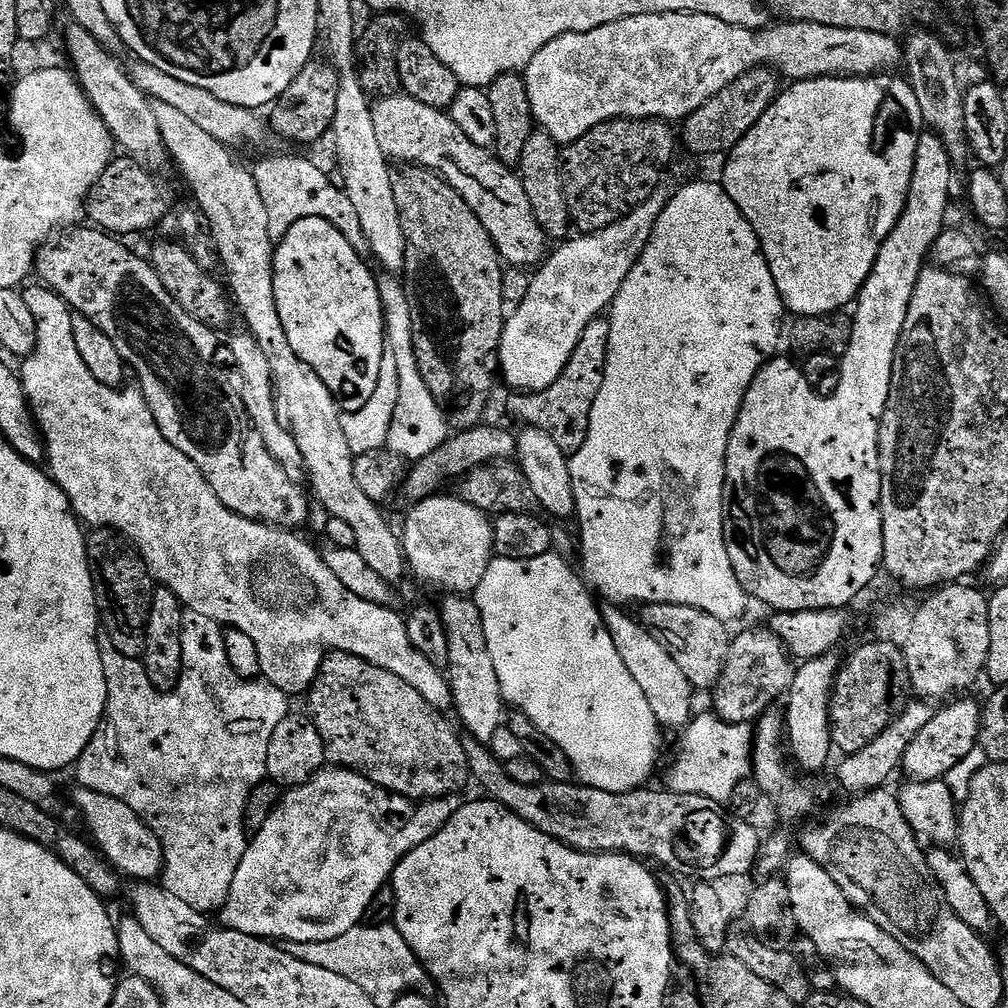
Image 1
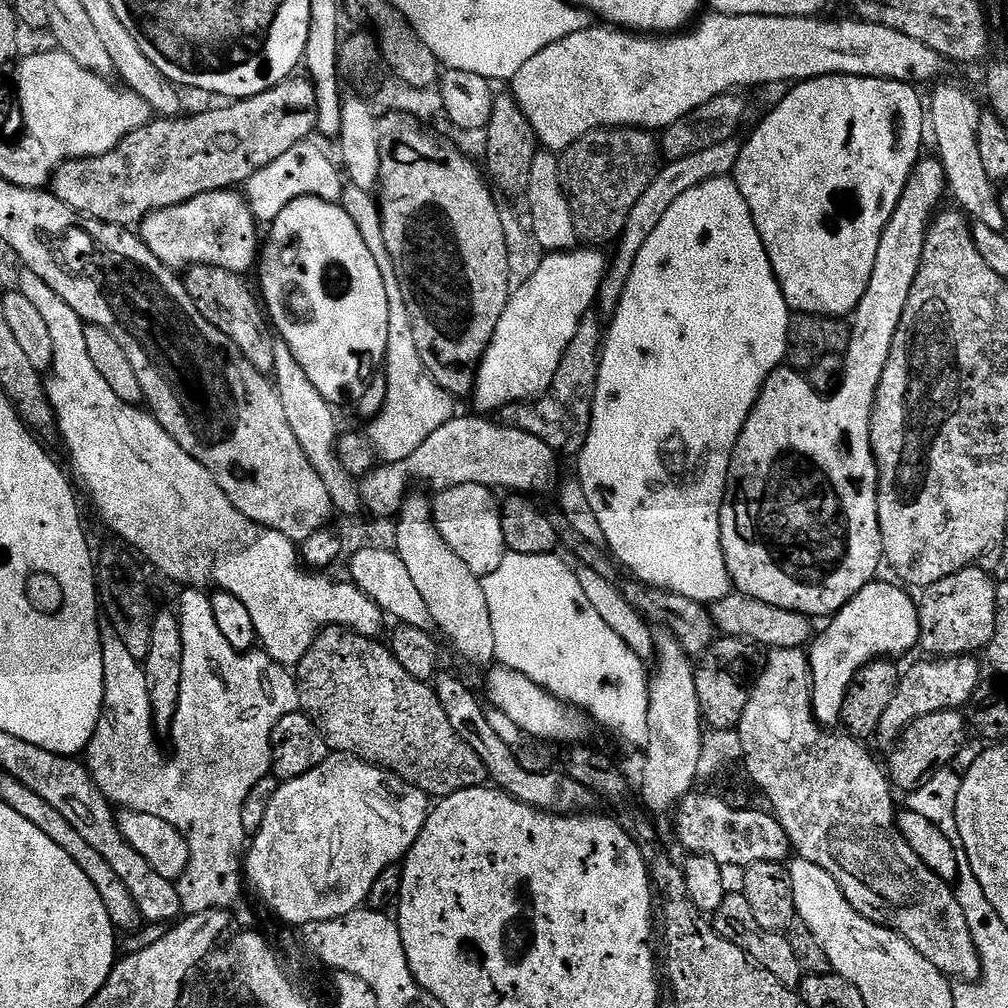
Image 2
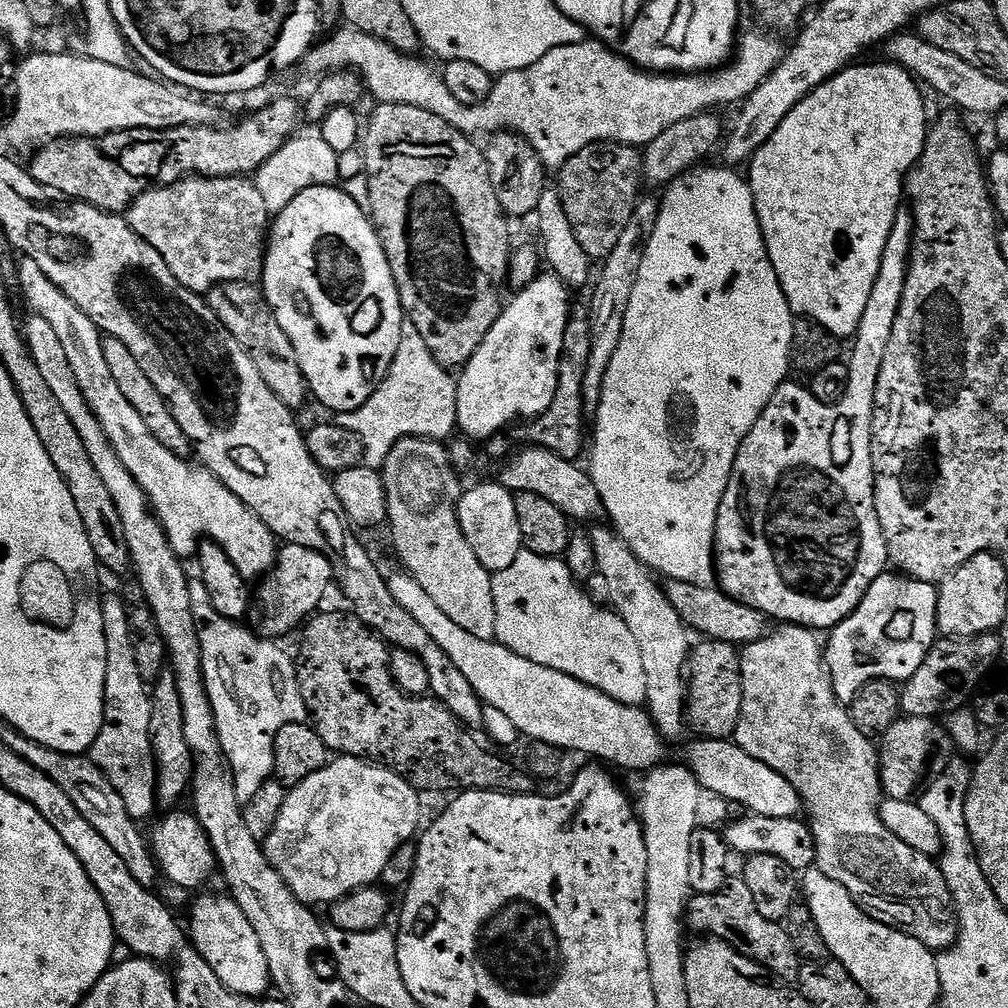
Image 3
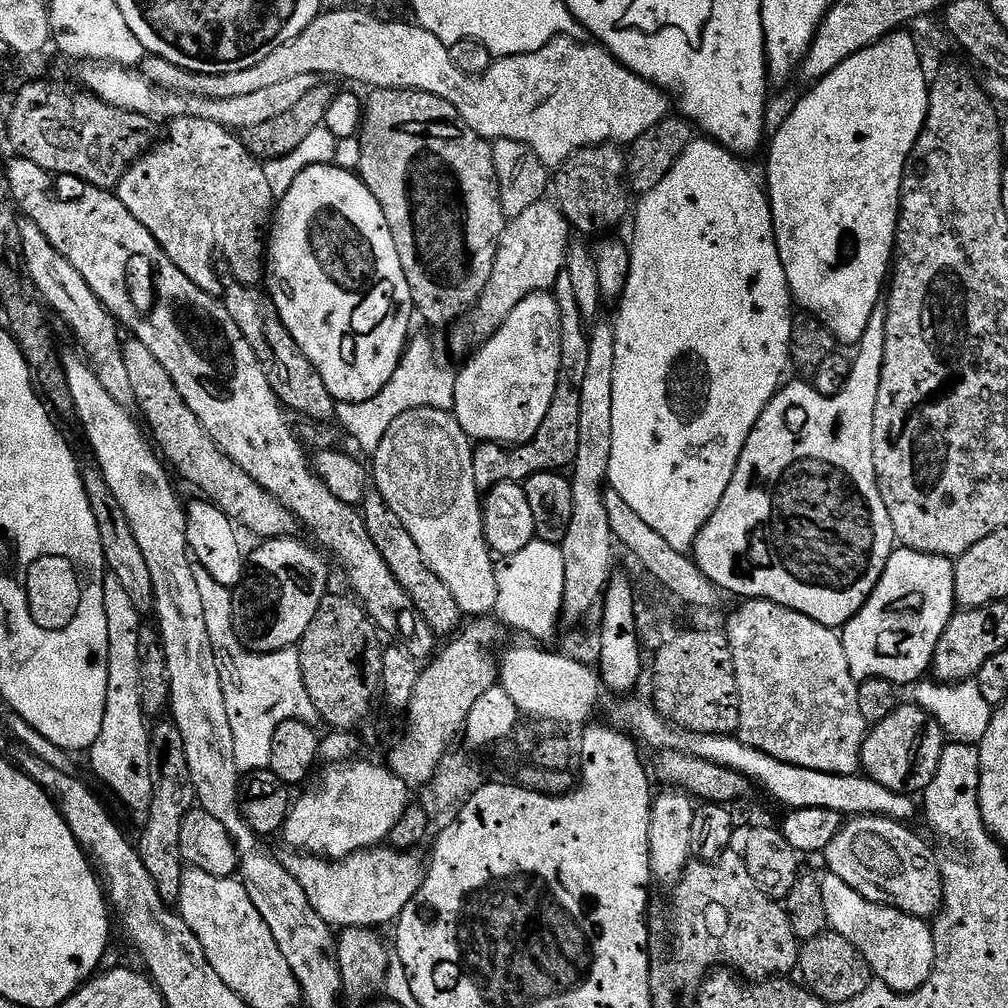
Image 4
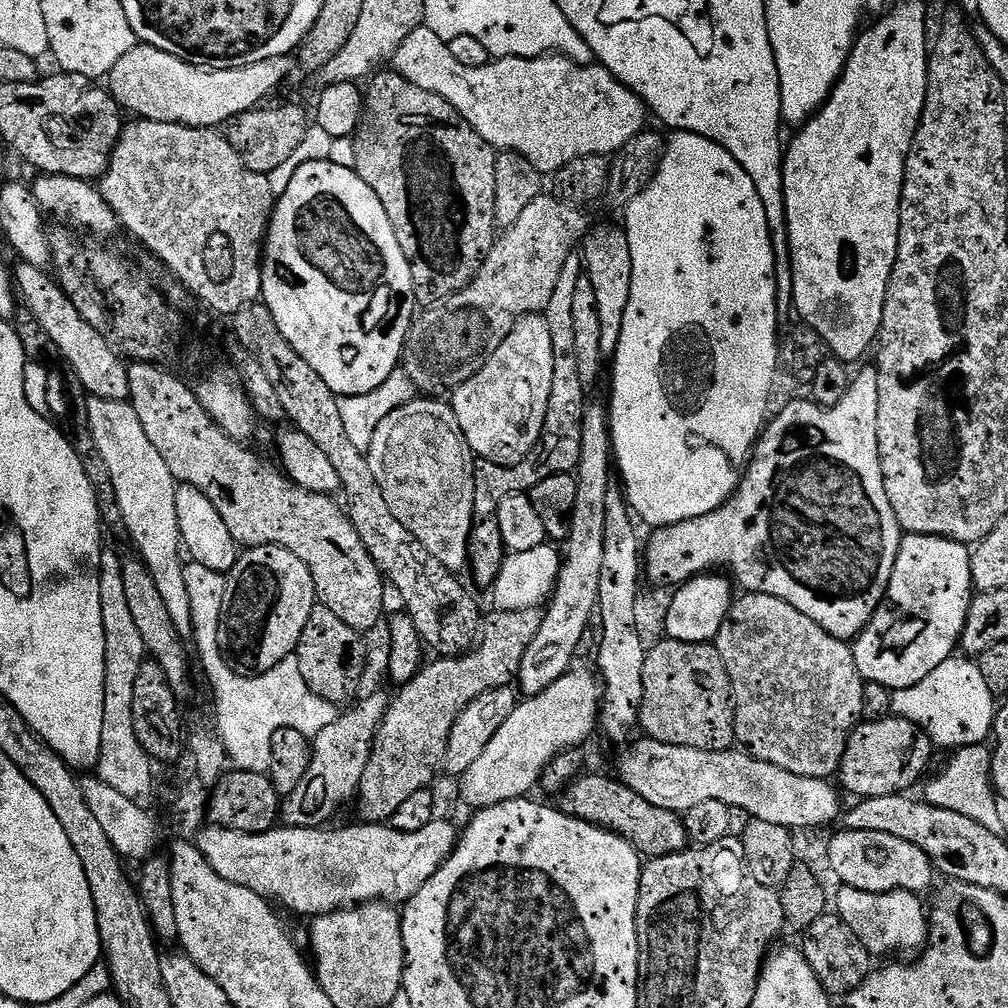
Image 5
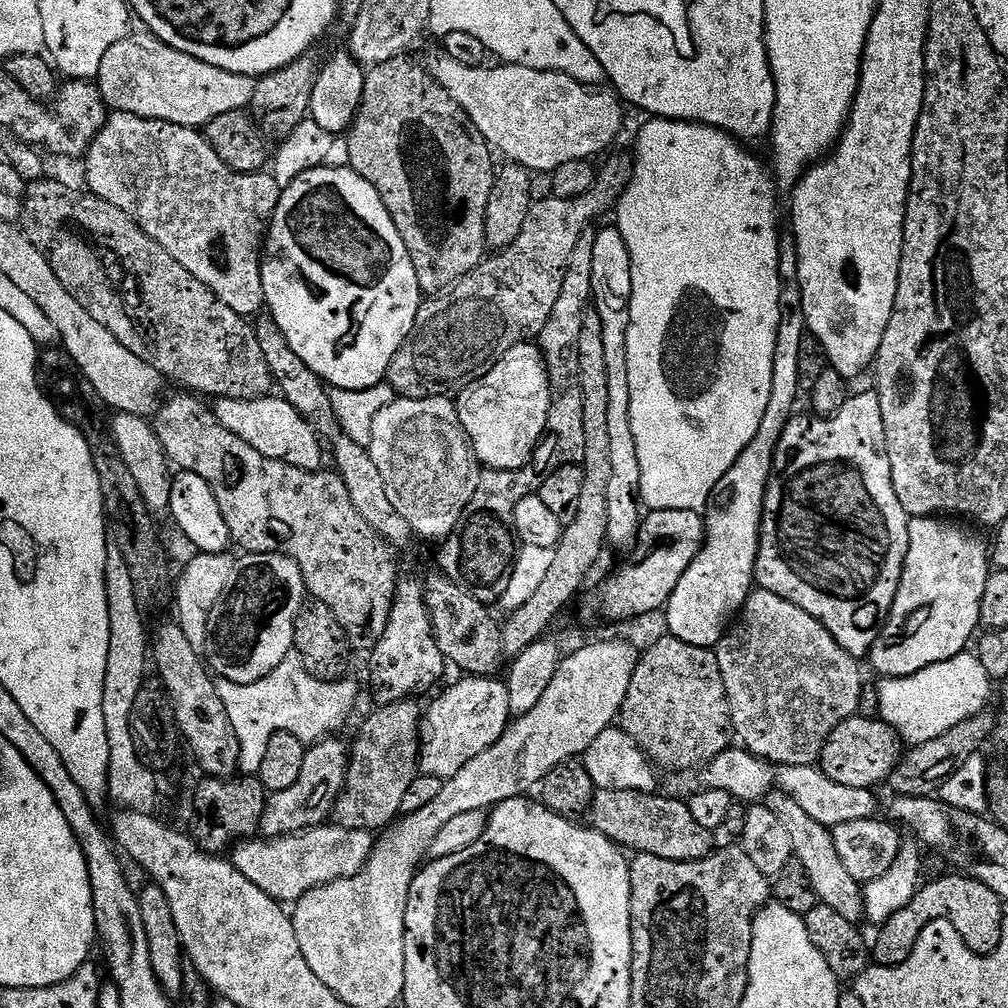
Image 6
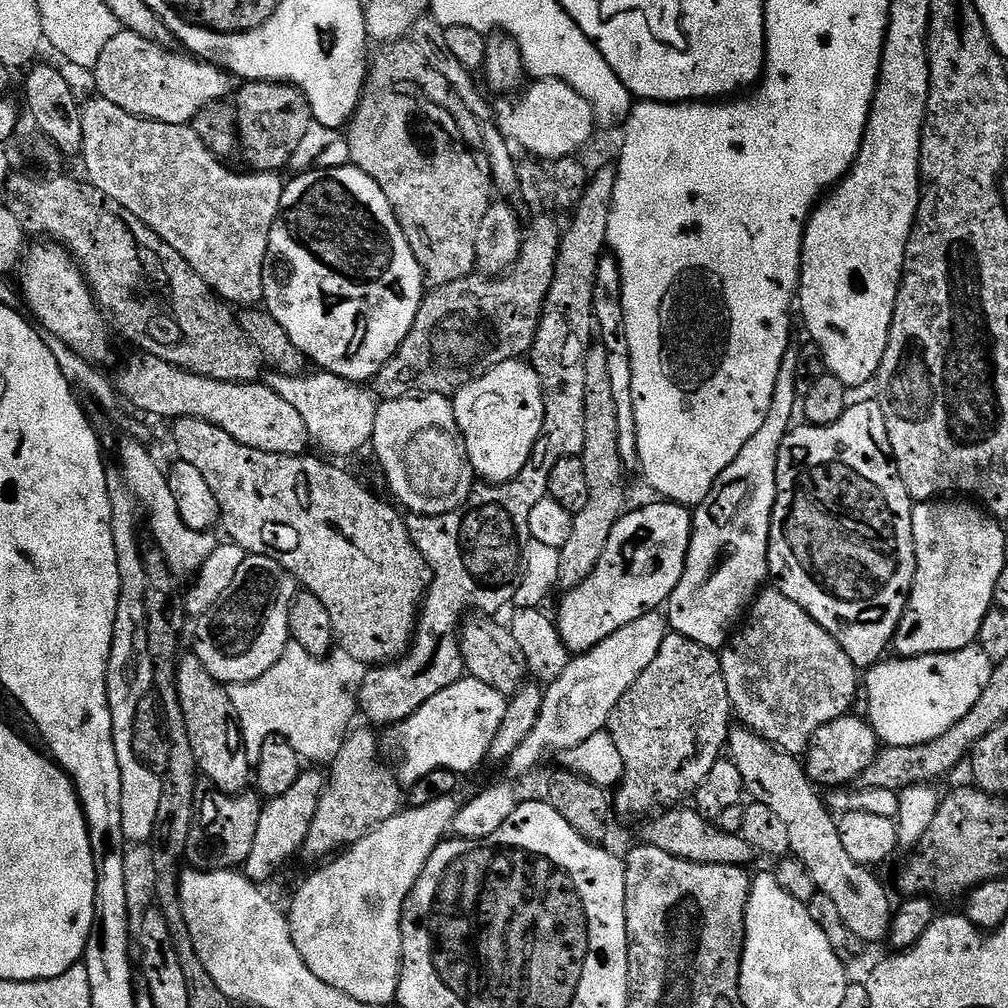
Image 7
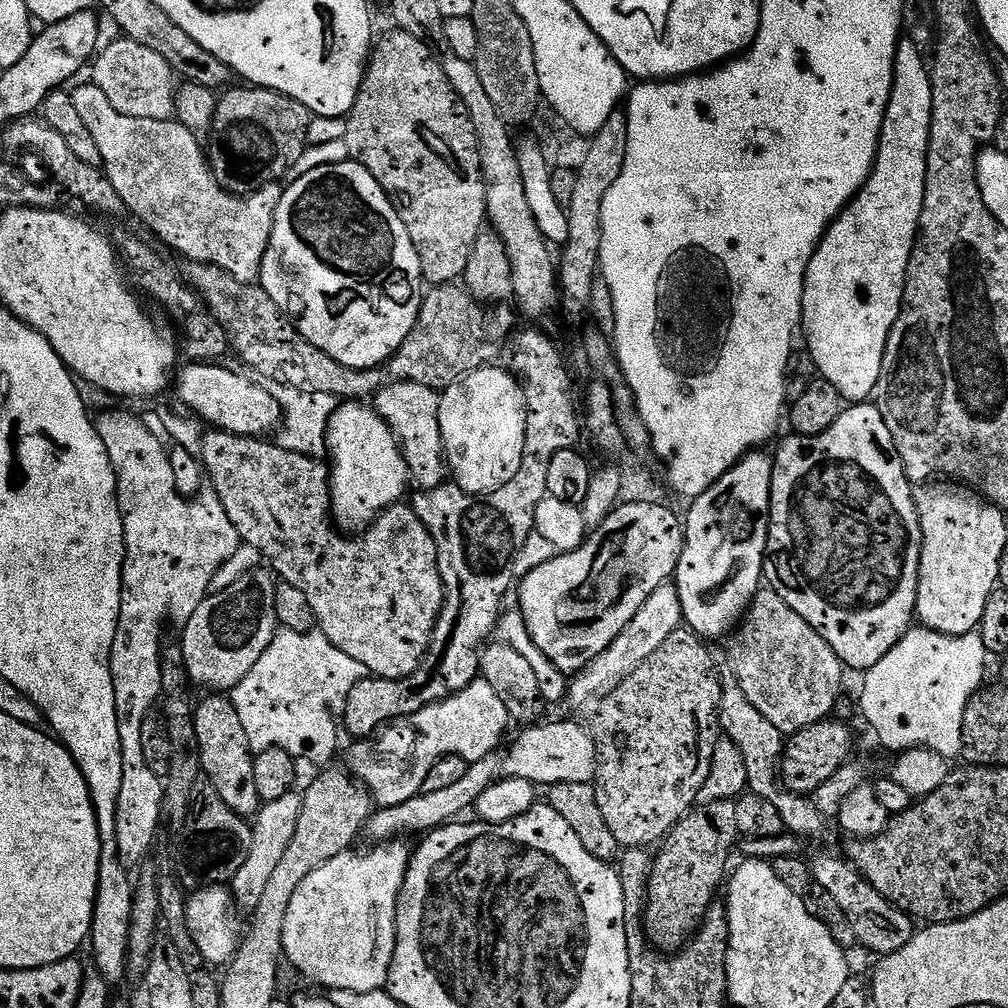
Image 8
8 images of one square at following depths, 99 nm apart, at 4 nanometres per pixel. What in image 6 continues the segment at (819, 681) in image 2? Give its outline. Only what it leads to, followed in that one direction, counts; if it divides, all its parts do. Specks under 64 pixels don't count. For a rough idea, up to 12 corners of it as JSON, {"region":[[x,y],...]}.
{"region":[[909,519],[877,677],[954,658],[981,627],[990,548]]}

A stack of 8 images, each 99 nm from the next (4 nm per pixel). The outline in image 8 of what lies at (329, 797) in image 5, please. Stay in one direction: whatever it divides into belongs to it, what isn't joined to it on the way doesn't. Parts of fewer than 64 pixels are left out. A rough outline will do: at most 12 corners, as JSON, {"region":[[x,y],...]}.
{"region":[[303,795],[264,804],[250,858],[230,885],[241,909],[258,906],[298,820]]}

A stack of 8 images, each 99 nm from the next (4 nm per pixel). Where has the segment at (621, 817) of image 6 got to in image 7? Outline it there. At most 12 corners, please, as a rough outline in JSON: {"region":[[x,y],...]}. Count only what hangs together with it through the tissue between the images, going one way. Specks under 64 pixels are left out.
{"region":[[695,807],[653,815],[639,839],[695,864],[751,865],[743,835]]}

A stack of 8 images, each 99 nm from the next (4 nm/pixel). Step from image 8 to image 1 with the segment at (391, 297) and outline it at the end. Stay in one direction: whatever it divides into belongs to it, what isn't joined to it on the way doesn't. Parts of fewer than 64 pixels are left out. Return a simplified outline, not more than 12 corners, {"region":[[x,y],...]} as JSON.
{"region":[[302,218],[272,253],[282,330],[344,412],[370,402],[384,307],[365,257]]}

